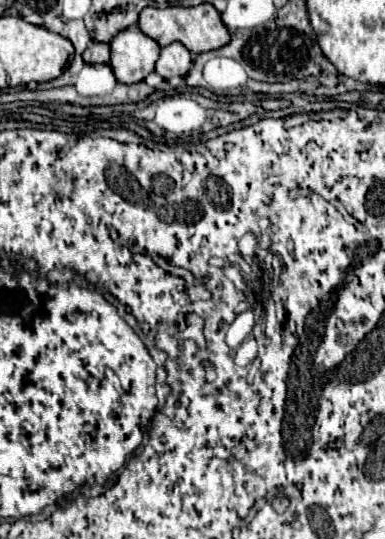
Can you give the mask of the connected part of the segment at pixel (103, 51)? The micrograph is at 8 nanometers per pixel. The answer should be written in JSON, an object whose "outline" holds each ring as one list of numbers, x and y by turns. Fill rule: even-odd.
{"outline":[[93,42,83,52,83,60,87,64,109,64,109,58,111,58,111,48,109,44,103,44,103,42]]}

